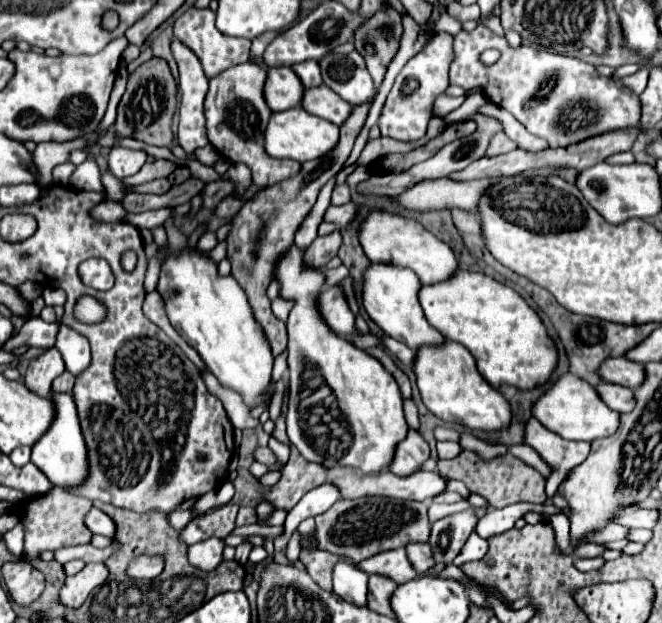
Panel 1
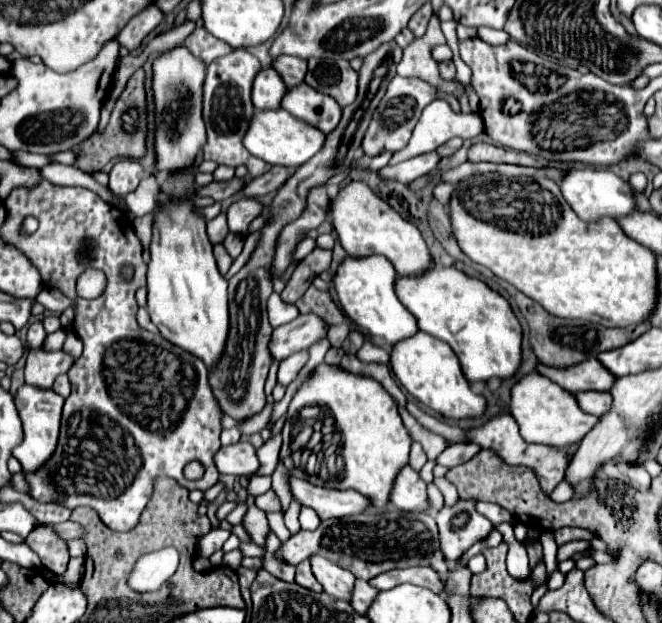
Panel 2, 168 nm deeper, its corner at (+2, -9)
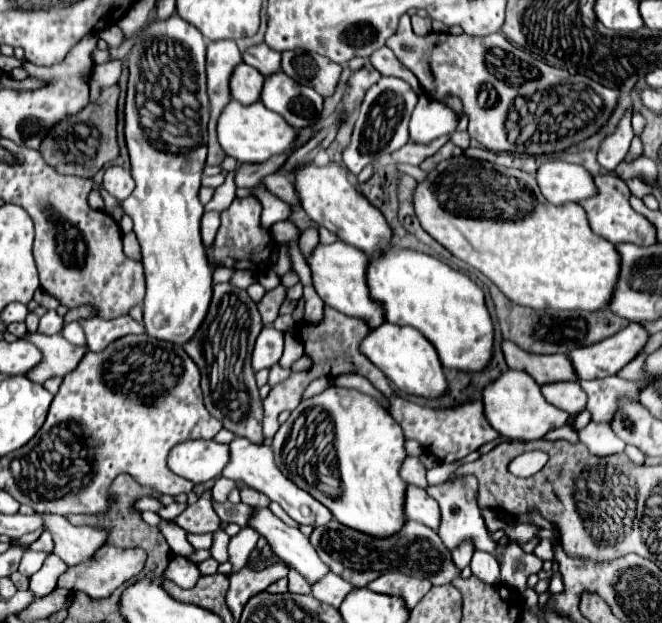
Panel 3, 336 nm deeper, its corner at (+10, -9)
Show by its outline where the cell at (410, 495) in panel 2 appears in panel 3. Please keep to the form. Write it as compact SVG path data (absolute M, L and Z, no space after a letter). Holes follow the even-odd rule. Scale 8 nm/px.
M410 485L406 495L406 517L418 523L424 523L426 527L438 531L440 527L440 507L438 503L420 487Z

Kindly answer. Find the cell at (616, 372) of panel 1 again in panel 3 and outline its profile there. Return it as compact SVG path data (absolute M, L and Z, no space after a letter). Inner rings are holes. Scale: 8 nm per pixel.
M502 341L504 359L510 369L526 371L538 385L550 383L550 381L568 381L576 379L568 355L536 355L520 349L512 341Z

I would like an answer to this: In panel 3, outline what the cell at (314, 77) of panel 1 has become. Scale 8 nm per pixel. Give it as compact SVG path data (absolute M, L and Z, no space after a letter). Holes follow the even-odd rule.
M252 45L242 53L242 61L256 67L262 75L272 75L272 71L280 71L280 53L272 51L268 45Z

